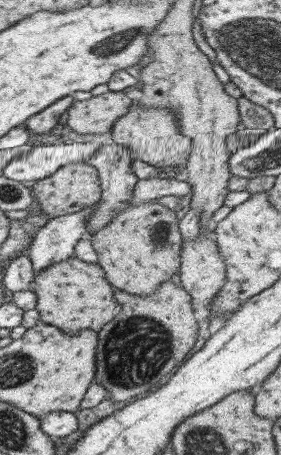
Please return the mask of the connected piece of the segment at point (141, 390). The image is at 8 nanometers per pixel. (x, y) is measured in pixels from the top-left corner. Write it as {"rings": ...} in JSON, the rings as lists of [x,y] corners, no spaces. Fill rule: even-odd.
{"rings":[[[163,281],[155,287],[155,291],[147,297],[127,295],[121,291],[113,293],[115,303],[119,305],[119,313],[103,325],[97,332],[95,346],[95,382],[99,383],[112,403],[130,402],[135,395],[153,393],[159,389],[175,373],[177,365],[185,359],[197,339],[197,314],[192,309],[190,295],[171,281]]]}

